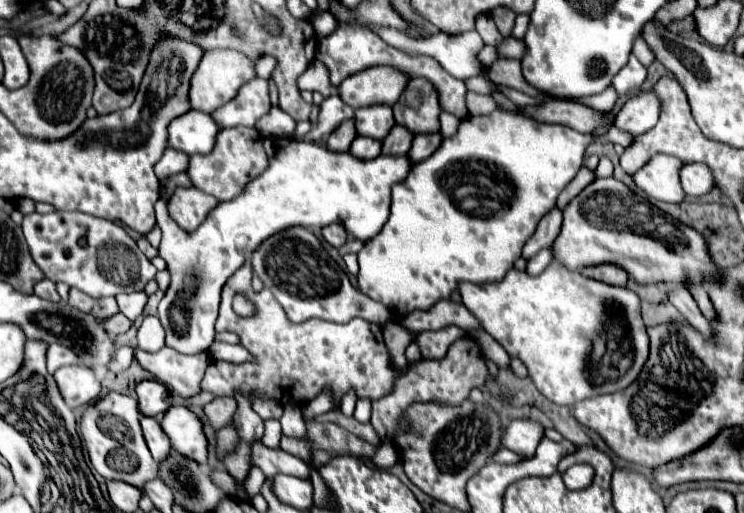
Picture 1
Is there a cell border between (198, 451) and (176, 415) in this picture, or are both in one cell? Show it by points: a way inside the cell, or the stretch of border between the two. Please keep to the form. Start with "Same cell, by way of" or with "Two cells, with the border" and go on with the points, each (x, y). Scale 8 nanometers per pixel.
Same cell, by way of (183, 436)

